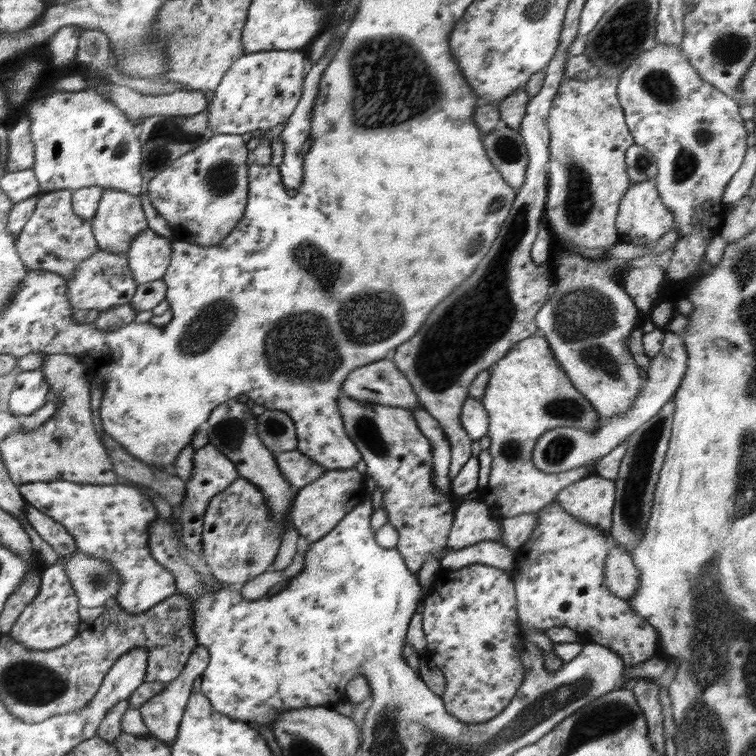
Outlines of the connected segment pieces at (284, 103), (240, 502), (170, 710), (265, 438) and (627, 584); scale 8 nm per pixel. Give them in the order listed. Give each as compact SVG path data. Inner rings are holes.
M302 50L245 53L224 74L208 104L208 126L215 134L268 132L282 124L298 105L303 93L304 53Z
M242 477L210 499L204 516L201 553L210 574L224 587L239 590L274 565L281 545L281 530L274 524L266 505L258 486Z
M198 645L195 651L190 655L184 670L182 670L171 683L166 684L164 692L153 696L138 708L142 715L142 722L144 722L144 726L148 728L148 732L151 736L155 736L158 740L169 744L170 747L173 745L179 731L178 728L182 721L184 709L186 708L189 696L193 693L192 683L206 670L208 663L208 649L202 645Z
M266 410L255 419L258 438L274 456L298 448L297 432L288 414L281 410Z
M612 548L605 564L604 588L623 599L630 599L638 591L639 572L629 553Z

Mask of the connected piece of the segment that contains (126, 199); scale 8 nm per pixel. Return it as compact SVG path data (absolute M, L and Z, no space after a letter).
M106 187L103 190L99 207L91 218L91 229L97 247L104 251L112 251L112 253L127 254L136 235L147 228L144 211L136 195L112 187Z

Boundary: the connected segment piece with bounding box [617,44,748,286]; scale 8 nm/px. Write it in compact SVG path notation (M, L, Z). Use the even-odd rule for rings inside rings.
M654 45L654 48L638 54L638 58L624 71L617 84L617 96L624 110L625 123L634 142L644 146L657 160L655 185L662 204L672 210L673 226L678 239L666 272L666 281L682 286L696 279L704 264L706 247L720 231L727 209L722 197L730 179L743 163L746 145L745 120L740 117L737 102L726 93L706 82L682 56L678 46Z

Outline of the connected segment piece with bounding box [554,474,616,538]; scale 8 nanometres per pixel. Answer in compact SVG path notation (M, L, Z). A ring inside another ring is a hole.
M595 474L562 489L554 501L572 518L598 527L608 538L615 496L616 482Z

